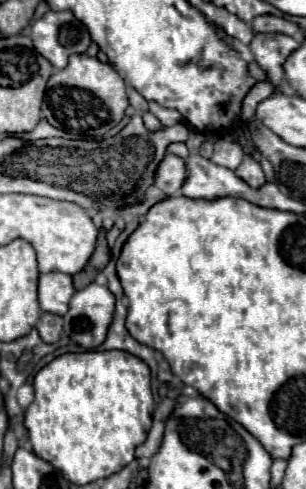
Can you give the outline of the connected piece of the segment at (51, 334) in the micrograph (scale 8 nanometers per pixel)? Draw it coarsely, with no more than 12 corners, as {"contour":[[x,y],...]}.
{"contour":[[42,313],[36,329],[46,343],[62,335],[62,317]]}

